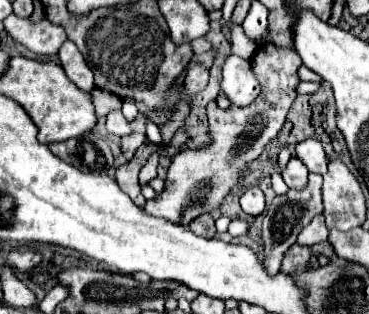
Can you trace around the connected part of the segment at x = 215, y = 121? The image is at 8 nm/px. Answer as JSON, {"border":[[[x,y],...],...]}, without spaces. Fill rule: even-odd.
{"border":[[[266,43],[258,47],[250,63],[262,87],[260,95],[242,109],[238,109],[238,105],[220,109],[216,101],[208,103],[206,113],[208,113],[210,141],[198,149],[186,149],[172,157],[164,181],[164,191],[144,205],[146,213],[180,225],[190,225],[196,217],[204,213],[212,213],[222,205],[224,197],[240,181],[248,165],[254,159],[258,159],[264,147],[278,135],[278,131],[284,125],[286,113],[292,101],[296,99],[294,89],[300,81],[296,71],[302,65],[302,61],[294,49]]]}

